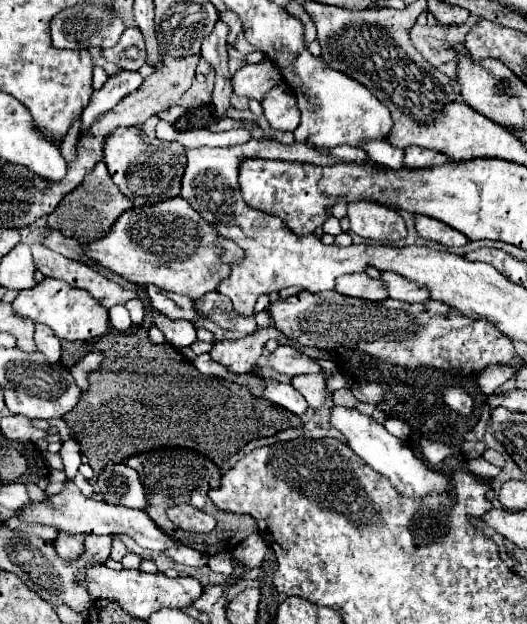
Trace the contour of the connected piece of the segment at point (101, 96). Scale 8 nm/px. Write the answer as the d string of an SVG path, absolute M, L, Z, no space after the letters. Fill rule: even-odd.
M120 72L116 76L110 76L106 84L92 94L90 104L84 108L80 134L84 134L94 124L94 120L98 120L110 108L114 108L124 96L140 88L140 84L142 84L142 76L138 72Z

